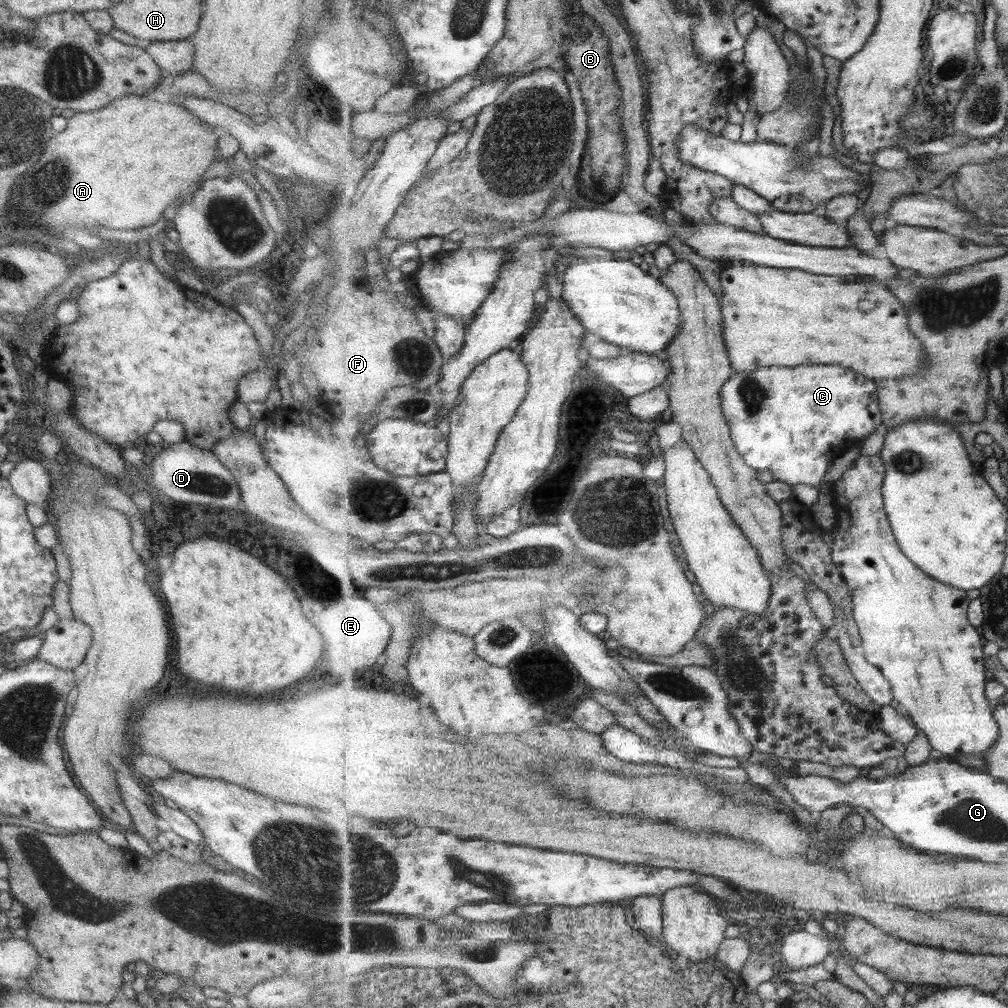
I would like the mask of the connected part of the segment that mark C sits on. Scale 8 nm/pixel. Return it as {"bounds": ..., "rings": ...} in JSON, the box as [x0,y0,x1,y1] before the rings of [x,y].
{"bounds":[722,363,883,489],"rings":[[[809,363],[794,367],[788,366],[764,366],[753,372],[735,371],[731,378],[724,384],[722,388],[722,407],[725,419],[729,422],[732,438],[736,444],[737,451],[749,466],[755,470],[770,470],[774,480],[787,483],[791,488],[796,484],[805,484],[819,489],[823,483],[823,476],[829,470],[831,462],[839,456],[843,456],[855,444],[869,437],[871,434],[877,433],[883,427],[883,414],[880,409],[880,395],[878,394],[878,386],[876,381],[867,378],[865,375],[859,374],[856,370],[841,365],[822,365],[821,363]]]}

